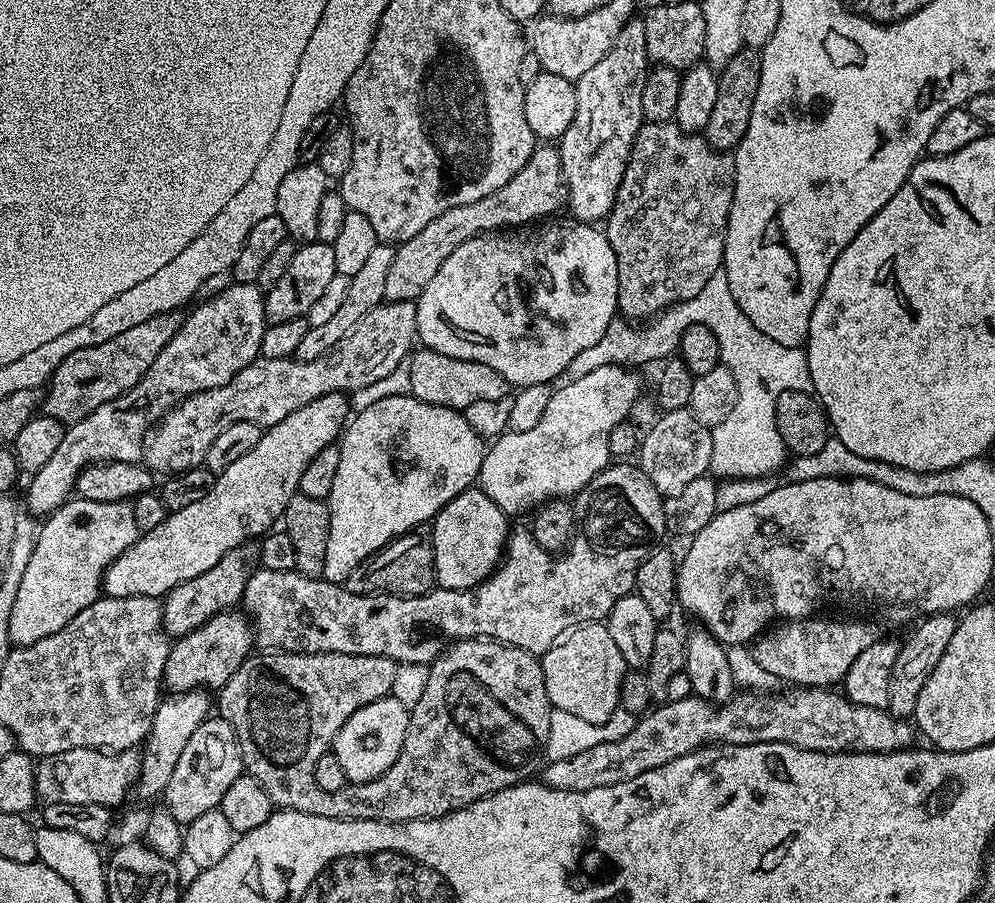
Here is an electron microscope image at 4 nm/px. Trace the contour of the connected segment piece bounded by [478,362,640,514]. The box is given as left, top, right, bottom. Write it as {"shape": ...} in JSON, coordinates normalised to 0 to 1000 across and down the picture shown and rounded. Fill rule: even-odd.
{"shape":[[[604,401],[597,410],[572,420],[568,430],[560,429],[556,433],[552,447],[541,472],[524,478],[510,477],[497,484],[489,493],[486,511],[482,517],[480,538],[497,558],[508,567],[527,567],[538,564],[549,554],[575,551],[585,544],[613,513],[611,504],[611,486],[613,476],[621,472],[621,467],[632,464],[636,460],[635,451],[643,439],[643,416],[626,408],[623,403]]]}

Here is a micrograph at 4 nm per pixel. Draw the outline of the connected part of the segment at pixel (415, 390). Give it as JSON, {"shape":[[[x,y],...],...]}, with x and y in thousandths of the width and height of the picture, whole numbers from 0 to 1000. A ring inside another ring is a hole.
{"shape":[[[422,383],[411,393],[409,400],[412,410],[412,435],[421,443],[464,454],[472,445],[484,445],[485,442],[505,441],[512,437],[513,427],[501,410],[484,401],[452,396],[436,388]]]}

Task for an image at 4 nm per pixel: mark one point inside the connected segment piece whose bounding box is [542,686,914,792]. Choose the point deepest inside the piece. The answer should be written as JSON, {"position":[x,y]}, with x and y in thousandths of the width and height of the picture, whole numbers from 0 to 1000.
{"position":[816,794]}

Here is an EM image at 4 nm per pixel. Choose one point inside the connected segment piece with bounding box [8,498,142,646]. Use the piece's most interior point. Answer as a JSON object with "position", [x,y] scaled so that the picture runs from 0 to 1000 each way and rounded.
{"position":[74,606]}

